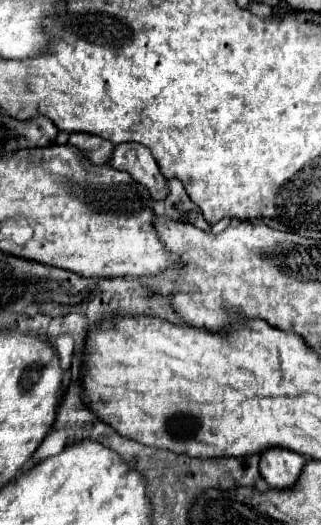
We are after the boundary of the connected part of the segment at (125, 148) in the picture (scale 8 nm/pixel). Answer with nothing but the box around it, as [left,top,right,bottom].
[110,143,168,201]

